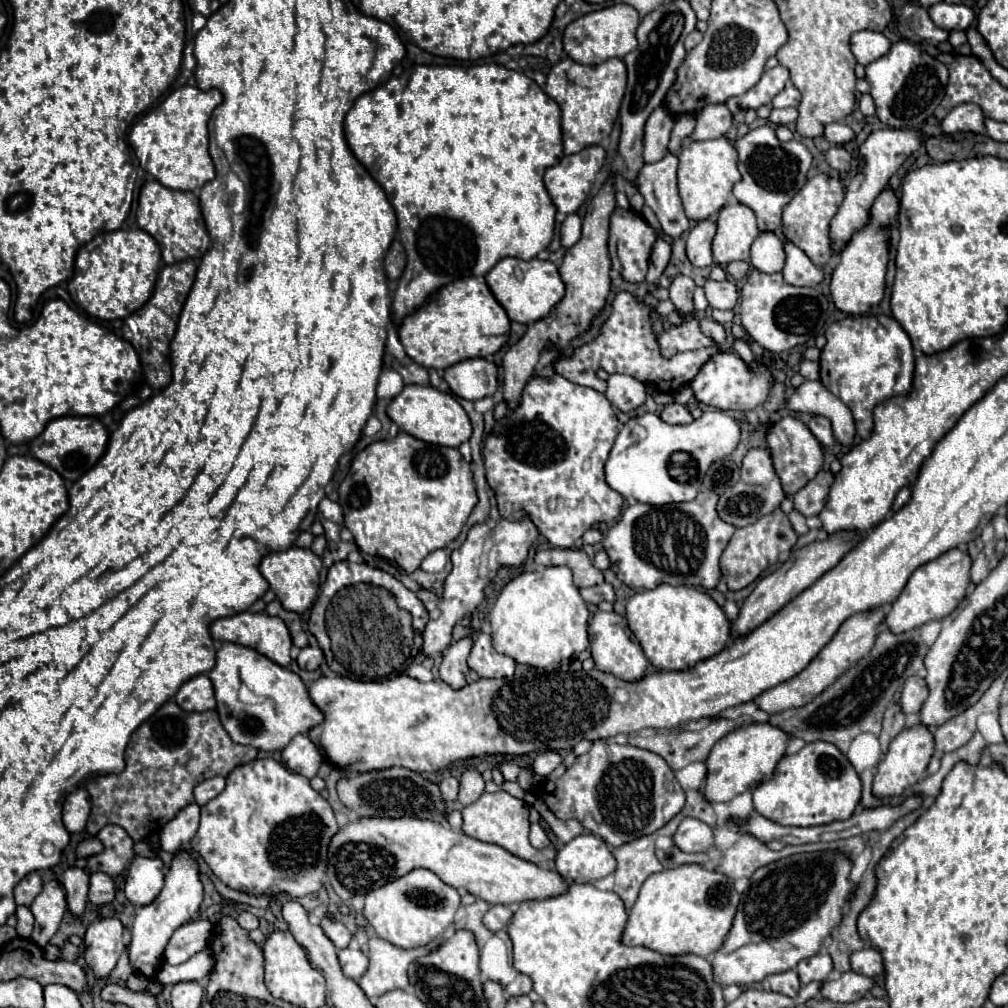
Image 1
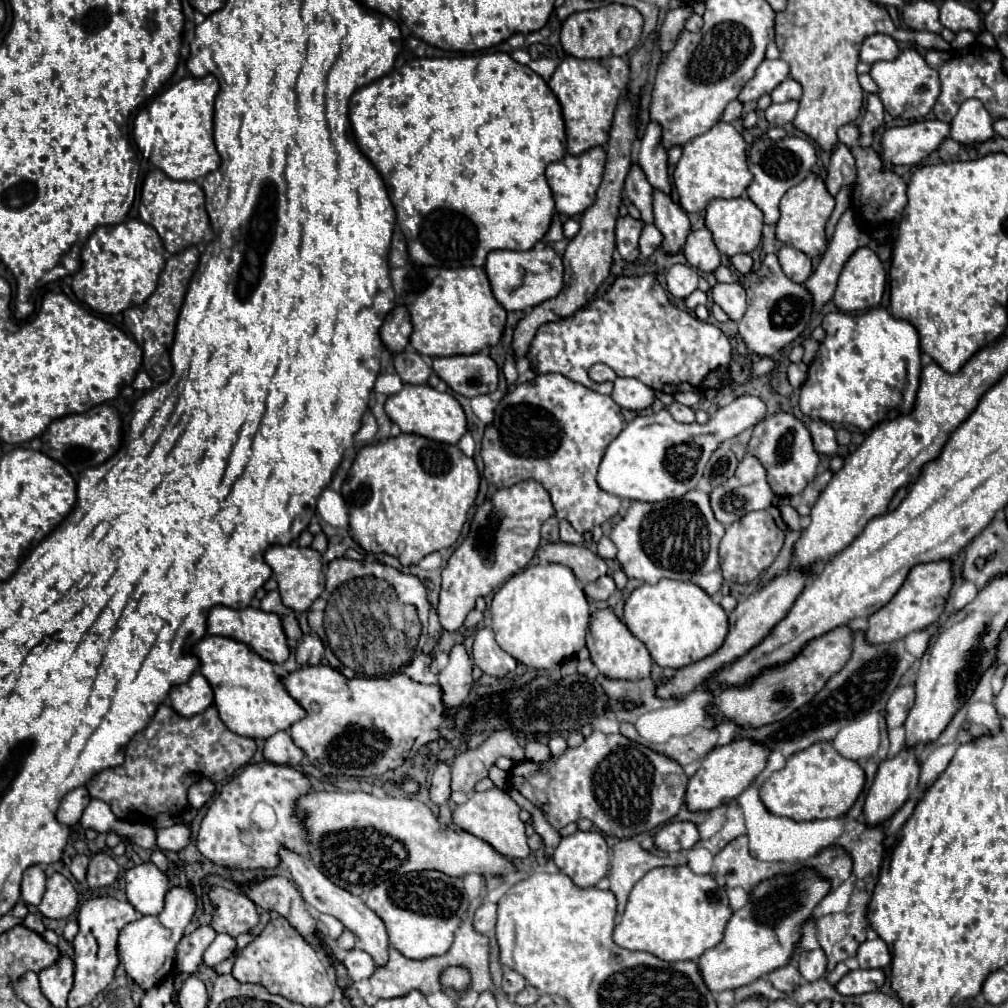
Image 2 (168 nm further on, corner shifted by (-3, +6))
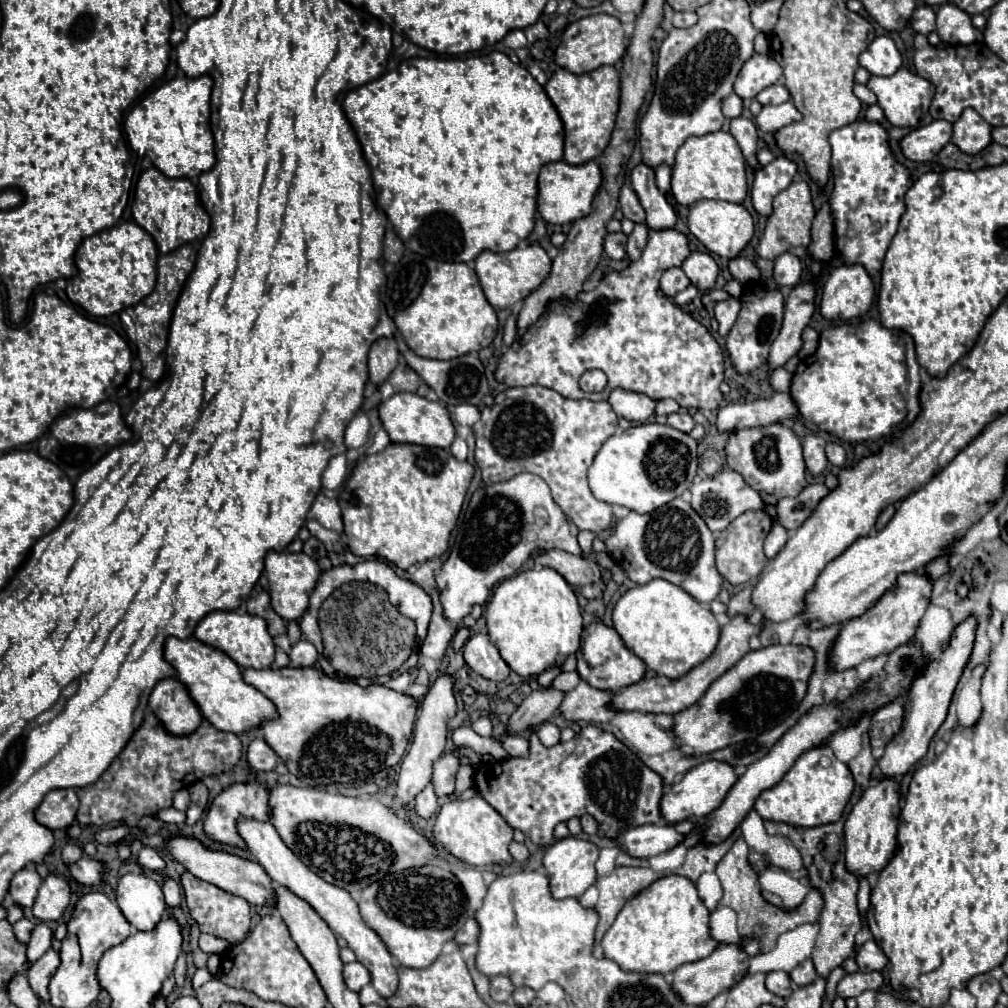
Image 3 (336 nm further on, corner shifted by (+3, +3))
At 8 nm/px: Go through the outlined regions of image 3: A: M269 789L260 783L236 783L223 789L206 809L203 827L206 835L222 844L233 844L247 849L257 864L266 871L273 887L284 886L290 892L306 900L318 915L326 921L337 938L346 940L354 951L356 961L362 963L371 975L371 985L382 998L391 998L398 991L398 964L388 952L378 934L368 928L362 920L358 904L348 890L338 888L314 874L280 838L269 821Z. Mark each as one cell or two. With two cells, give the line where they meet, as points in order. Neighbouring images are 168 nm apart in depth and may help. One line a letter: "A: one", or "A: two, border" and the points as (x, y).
A: two, border (268, 821), (245, 816), (241, 816), (236, 821), (237, 834), (245, 843), (246, 848)

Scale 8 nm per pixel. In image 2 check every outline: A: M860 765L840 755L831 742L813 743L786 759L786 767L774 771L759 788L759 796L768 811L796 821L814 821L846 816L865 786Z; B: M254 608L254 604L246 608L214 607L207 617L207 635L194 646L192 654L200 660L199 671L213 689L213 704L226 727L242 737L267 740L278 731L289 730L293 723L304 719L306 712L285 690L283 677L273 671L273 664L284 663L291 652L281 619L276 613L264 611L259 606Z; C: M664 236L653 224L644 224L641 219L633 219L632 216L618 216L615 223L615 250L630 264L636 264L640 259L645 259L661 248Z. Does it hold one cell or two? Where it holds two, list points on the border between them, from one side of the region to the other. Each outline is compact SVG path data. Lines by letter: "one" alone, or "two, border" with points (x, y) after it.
A: one
B: two, border (207, 634), (219, 634), (244, 642), (272, 664)
C: two, border (645, 224), (641, 228), (638, 239), (641, 258)

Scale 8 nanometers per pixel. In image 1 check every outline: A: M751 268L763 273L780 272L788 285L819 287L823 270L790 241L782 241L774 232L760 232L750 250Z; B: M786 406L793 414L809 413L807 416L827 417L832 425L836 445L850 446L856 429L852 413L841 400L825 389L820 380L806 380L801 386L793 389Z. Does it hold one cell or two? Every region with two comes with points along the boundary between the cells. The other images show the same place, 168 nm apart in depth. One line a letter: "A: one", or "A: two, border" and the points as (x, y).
A: two, border (784, 242), (784, 262), (780, 272)
B: one

